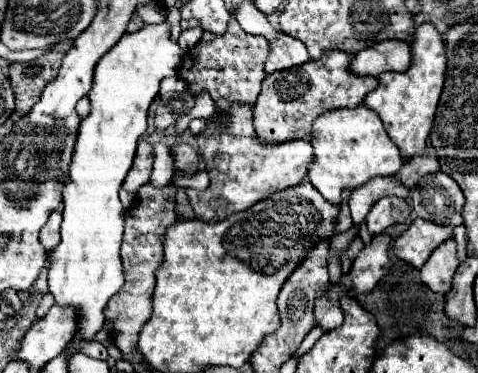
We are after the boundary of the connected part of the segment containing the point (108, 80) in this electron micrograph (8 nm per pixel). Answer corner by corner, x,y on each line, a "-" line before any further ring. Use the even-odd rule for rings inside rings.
158,23
158,25
144,25
134,33
122,35
122,39
98,61
94,67
94,81
92,89
88,93
90,99
90,113
80,121
76,145
72,151
72,163
70,163
70,183
62,189
62,241
60,245
50,253
50,273
48,273
48,287
52,297
58,305
72,305
76,307
80,315
80,327
82,331
76,331
74,341
92,341
92,337
102,329
104,325
104,307
106,303
120,291
124,285
124,271
122,271
122,259
120,259
120,245
122,245
122,233
124,233
124,207
118,199
120,185
124,177
128,175
134,151
138,139
146,131
146,115
152,99
158,95
160,81
164,77
172,77
178,73
182,63
184,51
176,41
170,39
170,25

